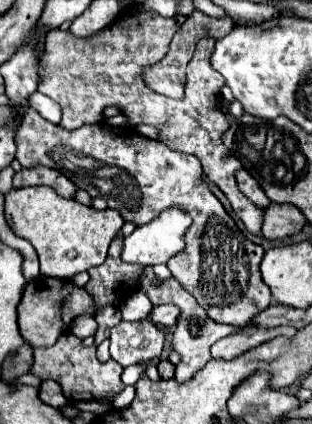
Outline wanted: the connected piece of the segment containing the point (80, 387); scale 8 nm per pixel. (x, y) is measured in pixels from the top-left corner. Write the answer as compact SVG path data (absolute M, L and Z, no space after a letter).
M62 334L54 346L50 348L34 348L34 362L30 366L30 374L36 374L40 380L56 380L62 386L62 394L68 400L80 402L80 400L100 400L104 396L114 396L114 392L120 392L124 388L120 374L122 366L114 360L98 362L96 358L96 346L82 346L82 340L74 334Z

